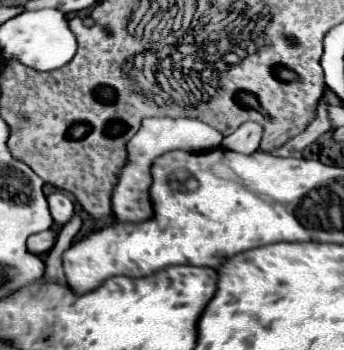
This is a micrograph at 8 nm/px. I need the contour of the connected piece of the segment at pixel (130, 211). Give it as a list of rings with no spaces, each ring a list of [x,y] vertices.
[[[154,117],[154,119],[144,119],[142,127],[138,133],[128,141],[128,163],[122,169],[120,181],[114,189],[112,195],[112,211],[118,221],[146,221],[152,217],[152,203],[150,203],[150,167],[156,157],[162,153],[174,151],[174,149],[184,149],[184,151],[212,151],[218,149],[222,143],[222,135],[202,123],[200,119],[172,119],[172,117]]]

